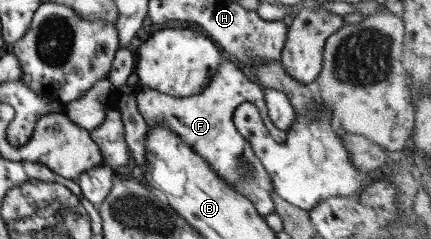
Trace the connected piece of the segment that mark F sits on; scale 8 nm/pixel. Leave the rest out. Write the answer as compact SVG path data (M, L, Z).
M223 60L216 67L216 71L210 73L210 81L200 93L175 97L162 94L144 85L137 85L134 88L134 100L147 128L152 128L154 124L170 128L184 144L188 144L200 158L204 158L204 162L216 172L215 176L218 176L226 185L232 186L234 192L246 196L246 200L250 200L250 204L256 208L258 216L263 217L275 212L270 198L270 190L273 189L271 179L260 164L260 160L254 156L250 144L238 134L232 122L234 109L242 102L252 103L256 106L274 142L282 144L285 133L278 130L269 119L262 87L248 79L243 70L232 62Z

